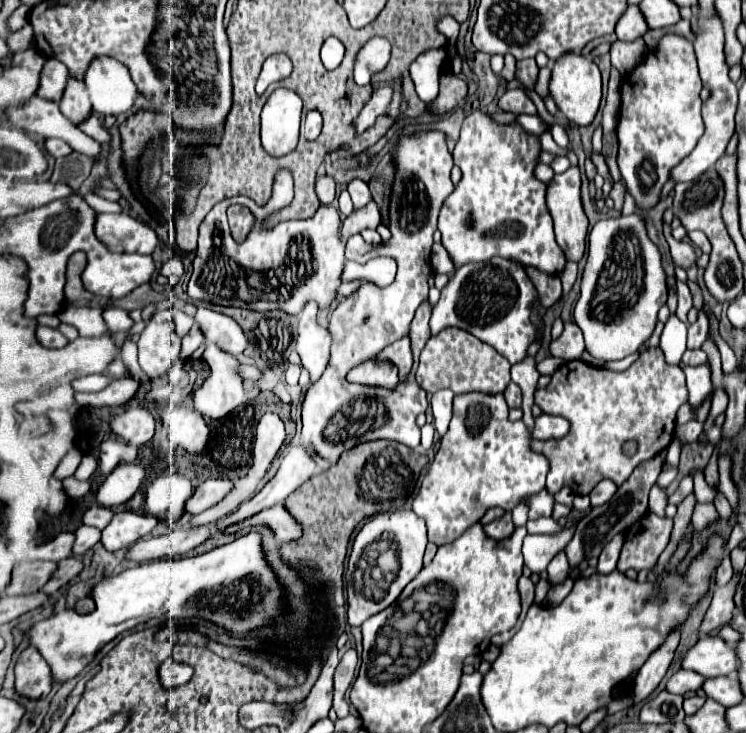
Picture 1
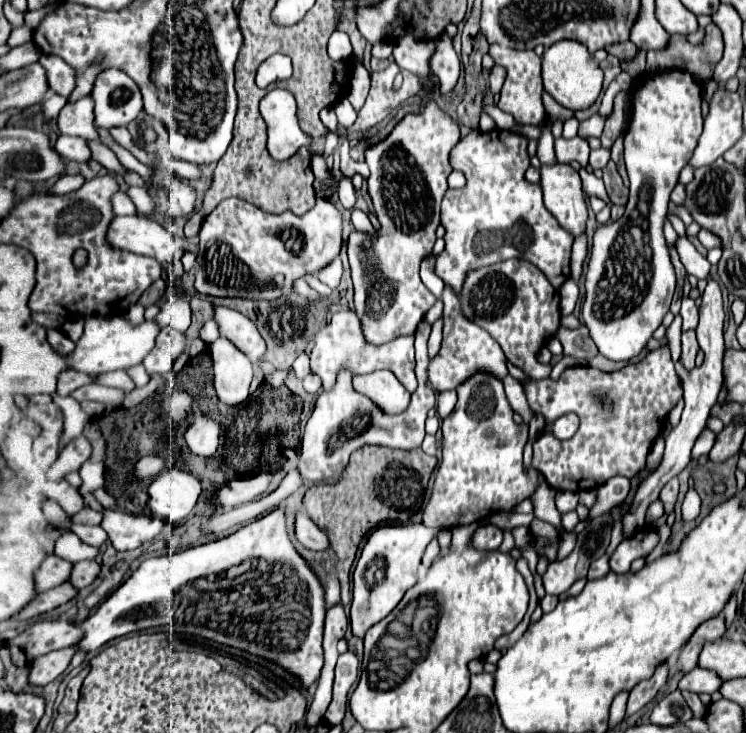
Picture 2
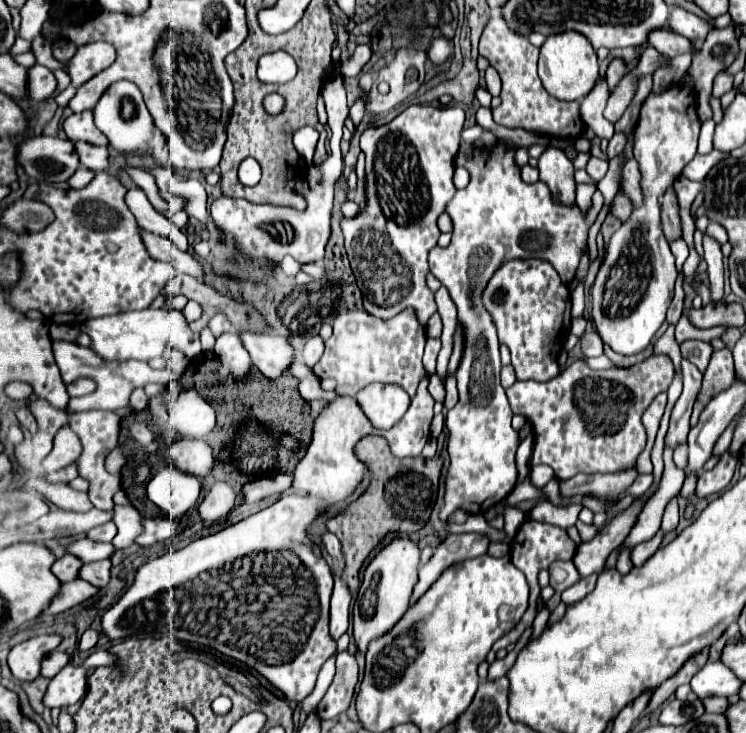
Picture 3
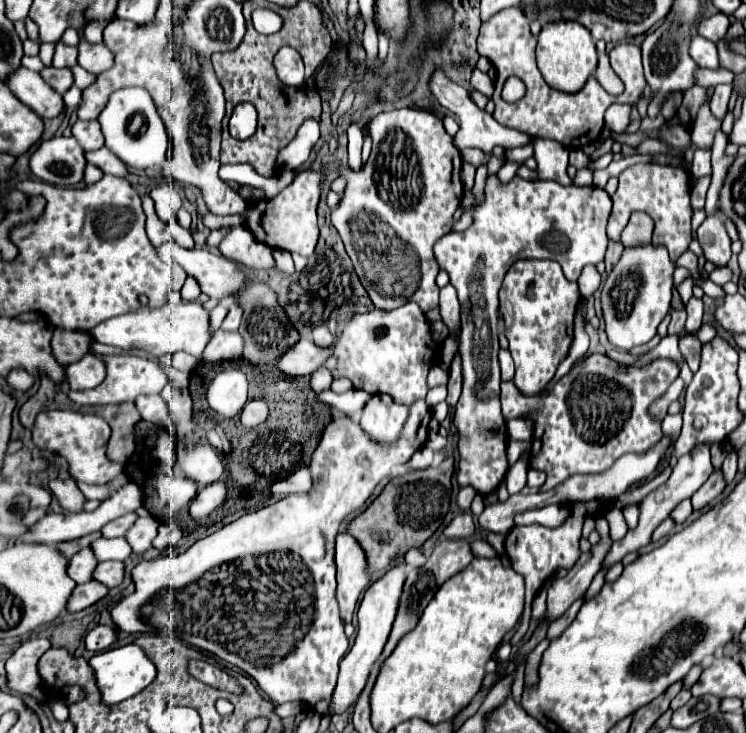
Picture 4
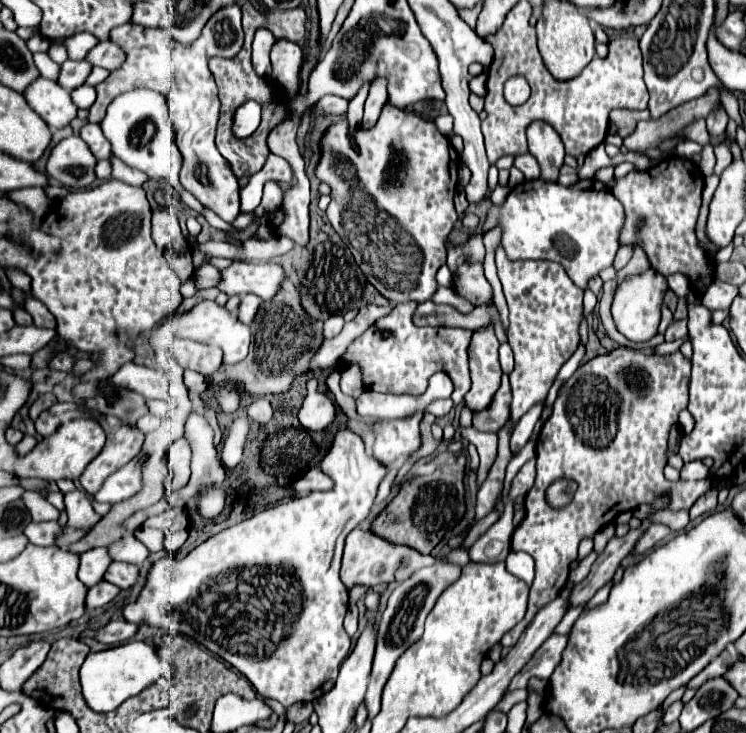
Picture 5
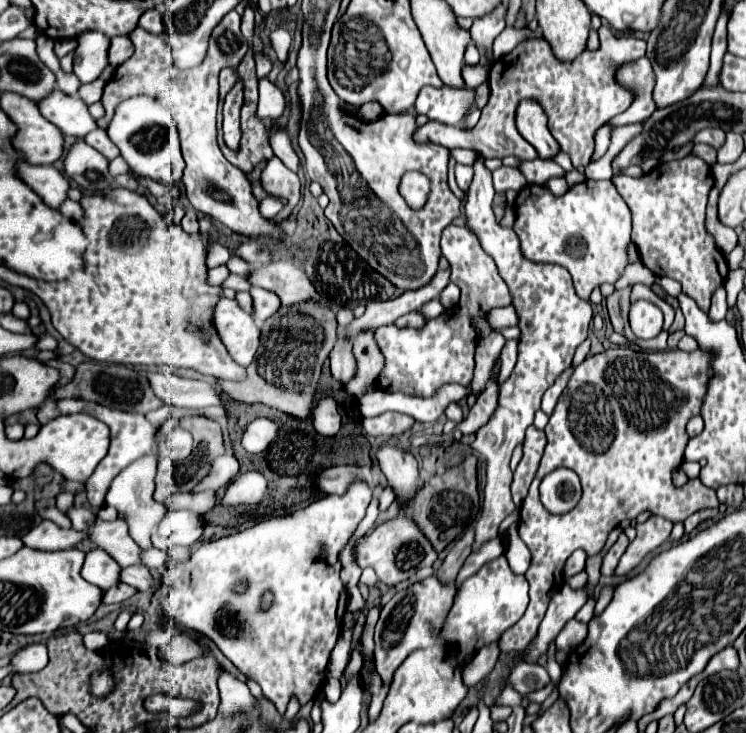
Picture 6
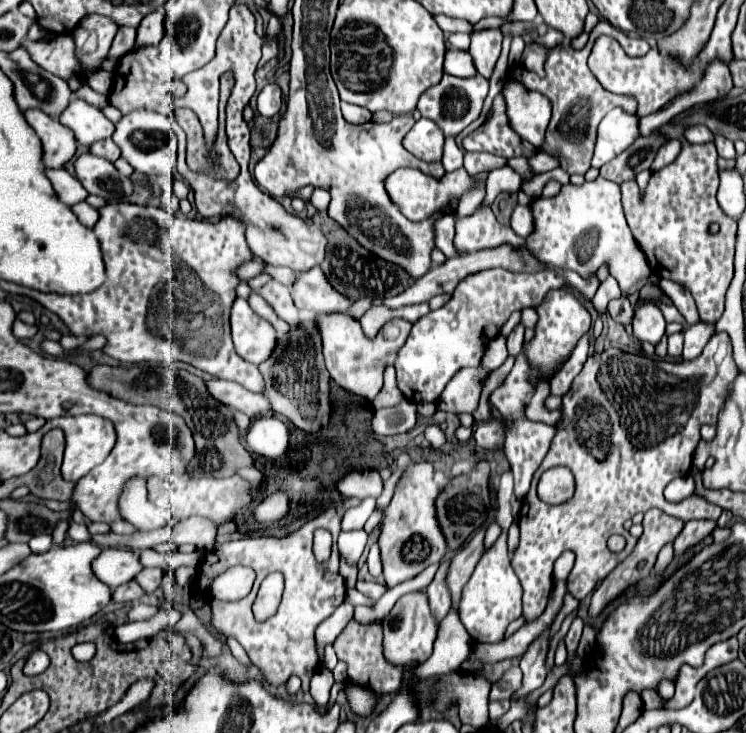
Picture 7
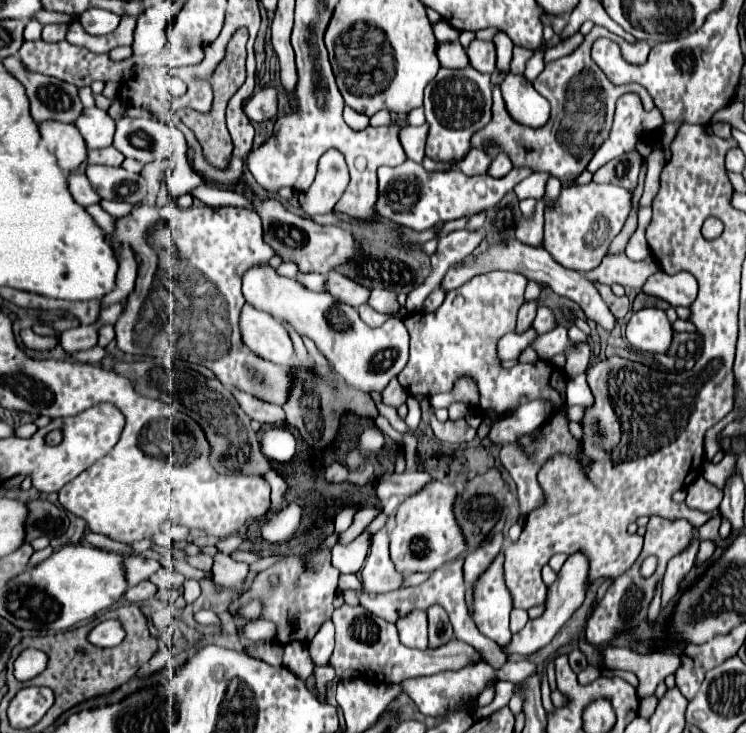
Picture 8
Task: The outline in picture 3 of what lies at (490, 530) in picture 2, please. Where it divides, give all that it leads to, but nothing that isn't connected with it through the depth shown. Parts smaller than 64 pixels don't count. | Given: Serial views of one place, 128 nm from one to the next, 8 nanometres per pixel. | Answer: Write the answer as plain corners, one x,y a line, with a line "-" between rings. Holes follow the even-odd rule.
450,534
444,542
438,544
434,556
418,570
418,582
414,586
412,604
422,598
422,594
440,578
442,570
450,568
452,564
478,558
486,554
488,538
482,534

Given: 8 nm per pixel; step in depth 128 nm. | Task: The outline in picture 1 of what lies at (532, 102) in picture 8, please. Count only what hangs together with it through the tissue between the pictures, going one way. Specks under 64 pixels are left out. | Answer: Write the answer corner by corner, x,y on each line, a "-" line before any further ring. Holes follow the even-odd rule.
570,166
562,174
554,174
554,178
548,182
546,188
546,204
554,220
554,232
556,232
556,242
564,250
568,260
578,262
586,250
586,234
588,234
588,218
582,208
582,198
580,198
580,172
576,166

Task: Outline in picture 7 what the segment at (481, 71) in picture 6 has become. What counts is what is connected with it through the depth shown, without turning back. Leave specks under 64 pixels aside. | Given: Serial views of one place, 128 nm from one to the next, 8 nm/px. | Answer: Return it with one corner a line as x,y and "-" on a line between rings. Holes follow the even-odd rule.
450,48
446,52
446,58
444,58
444,72
454,74
454,76
462,76
462,78
468,78
468,76
476,74
476,68
474,68
472,58
470,58
468,52

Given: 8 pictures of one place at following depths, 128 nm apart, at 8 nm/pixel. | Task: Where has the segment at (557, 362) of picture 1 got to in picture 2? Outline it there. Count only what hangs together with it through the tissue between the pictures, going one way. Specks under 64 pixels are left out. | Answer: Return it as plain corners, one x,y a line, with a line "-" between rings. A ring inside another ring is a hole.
504,260
504,262
496,262
492,266
474,270
468,274
466,284
460,292
460,304
462,304
462,312
474,324
488,330
490,336
502,346
506,358
514,366
518,366
528,378
540,380
550,376
552,366
538,362
538,352
560,328
560,296
556,294
554,286
548,282
548,278
542,274
542,270
538,270
532,262
526,262
526,260
-
442,320
434,322
432,326
432,334
430,334
430,340
428,340
428,356
434,358
434,354
438,354
442,346

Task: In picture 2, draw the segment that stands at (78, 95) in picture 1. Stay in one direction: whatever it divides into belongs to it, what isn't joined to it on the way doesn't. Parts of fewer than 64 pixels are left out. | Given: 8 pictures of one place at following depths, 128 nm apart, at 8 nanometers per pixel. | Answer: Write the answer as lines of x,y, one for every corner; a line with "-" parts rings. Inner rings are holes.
82,98
76,104
66,104
58,116
58,128
62,134
80,136
84,140
100,140
94,126
94,100

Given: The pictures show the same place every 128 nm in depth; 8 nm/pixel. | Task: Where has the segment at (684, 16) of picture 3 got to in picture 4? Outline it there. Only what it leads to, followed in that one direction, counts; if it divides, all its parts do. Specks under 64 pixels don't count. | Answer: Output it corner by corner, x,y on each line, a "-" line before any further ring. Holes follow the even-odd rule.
714,14
710,18
704,18
700,24
698,24
698,34
712,40
712,42
718,42
726,36
726,30
730,26
730,20
726,14

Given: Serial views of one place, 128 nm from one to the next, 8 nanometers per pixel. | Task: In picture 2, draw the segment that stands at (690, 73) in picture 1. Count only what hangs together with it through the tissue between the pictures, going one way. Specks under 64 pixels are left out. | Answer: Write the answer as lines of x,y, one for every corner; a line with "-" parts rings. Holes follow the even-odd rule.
668,70
668,72
662,72
662,74
652,74
652,76
646,76
638,88
636,88
636,96
634,96
634,102
632,102
632,118
630,118
630,124
626,128
626,136
624,136
624,158
626,158
626,168
628,168
628,176
630,176
630,200
628,200
628,206
626,206
626,212
620,220
616,222
610,222
610,224
604,224
596,230
594,234
594,242
592,242
592,252
590,252
590,262
588,262
588,272
586,272
586,300
582,304
582,320
584,324
588,326
590,330
590,336
592,340
596,342
600,354
604,354
606,358
610,360
630,360
634,356
640,354
640,350
646,346
646,342
652,338
652,332
662,324
662,318
664,314
668,312
670,308
670,302
672,302
672,294
674,294
674,286
676,286
676,274
674,274
674,266
670,262
670,252
668,252
668,244
664,240
664,232
662,232
662,226
666,222
666,214
668,214
668,200
670,200
670,192
672,188
678,184
678,176
680,176
680,170
688,164
688,160
692,158
694,154
694,146
698,146
698,138
702,134
702,114
700,114
700,104
702,104
702,86
700,82
684,72
684,70

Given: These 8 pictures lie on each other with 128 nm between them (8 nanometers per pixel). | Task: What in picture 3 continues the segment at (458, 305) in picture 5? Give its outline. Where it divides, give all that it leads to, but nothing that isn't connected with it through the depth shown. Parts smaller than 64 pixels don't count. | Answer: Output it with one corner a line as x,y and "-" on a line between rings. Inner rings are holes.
444,286
436,292
436,304
438,304
438,314
442,316
444,328
456,328
456,322
458,322
456,306
454,306
454,302

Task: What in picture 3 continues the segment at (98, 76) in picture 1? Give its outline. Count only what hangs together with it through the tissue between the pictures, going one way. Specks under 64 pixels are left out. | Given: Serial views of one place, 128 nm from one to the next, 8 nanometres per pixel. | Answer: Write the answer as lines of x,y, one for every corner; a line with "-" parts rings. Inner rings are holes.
120,80
104,92
104,96
94,108
94,122
98,130
108,138
110,148
120,154
150,154
154,148
158,128
142,100
142,92
132,82

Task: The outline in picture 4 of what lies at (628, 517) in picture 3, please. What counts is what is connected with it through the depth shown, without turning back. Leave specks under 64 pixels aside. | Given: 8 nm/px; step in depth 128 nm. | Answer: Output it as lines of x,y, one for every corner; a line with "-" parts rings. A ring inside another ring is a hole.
604,516
596,520
596,530
602,536
602,542
598,546
592,546
592,552
582,554
580,560
576,562
576,566
568,572
568,576
556,578
550,582
550,586
548,586
548,608
546,608
546,614
540,622
548,620
552,624
572,606
572,602
576,602
588,590
592,578
600,570
602,560
604,560
604,556
612,544
612,540
608,538
608,522

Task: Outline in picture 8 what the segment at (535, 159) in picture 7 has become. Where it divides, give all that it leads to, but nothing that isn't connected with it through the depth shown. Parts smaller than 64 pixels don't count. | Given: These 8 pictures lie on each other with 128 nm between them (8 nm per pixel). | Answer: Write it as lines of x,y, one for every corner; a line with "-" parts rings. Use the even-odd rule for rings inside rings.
406,160
400,166
388,168
382,166
378,170
378,202
376,214
384,220
408,226
412,230
428,230
440,222
470,218
474,214
486,212
496,206
512,188
530,176
532,172
526,168
512,168
504,178
492,178
488,174
482,176
466,176
462,172
428,172
422,164
414,160
-
418,180
418,194
416,194

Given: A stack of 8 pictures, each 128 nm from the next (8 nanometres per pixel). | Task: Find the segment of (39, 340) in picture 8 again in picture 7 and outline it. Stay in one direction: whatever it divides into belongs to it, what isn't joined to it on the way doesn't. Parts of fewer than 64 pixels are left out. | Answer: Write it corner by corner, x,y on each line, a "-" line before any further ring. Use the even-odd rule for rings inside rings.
18,318
14,321
12,326
12,332
16,338
22,340
24,338
32,338
34,334
38,332
38,327
34,325
28,325
19,320

